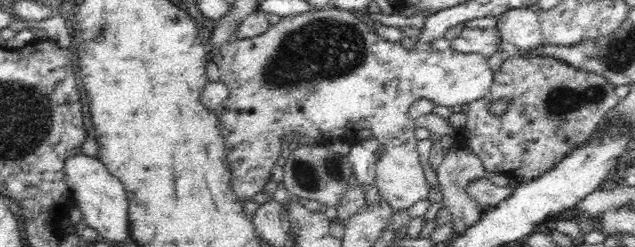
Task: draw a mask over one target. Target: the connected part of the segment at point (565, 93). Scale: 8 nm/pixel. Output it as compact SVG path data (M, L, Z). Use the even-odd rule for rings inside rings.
M507 55L499 70L494 72L494 81L489 92L483 98L467 104L467 124L460 130L460 143L479 155L488 173L516 175L524 180L538 178L552 170L575 147L587 141L603 116L619 101L615 88L607 78L575 69L553 57ZM503 99L509 106L503 114L494 116L488 110L488 104Z

